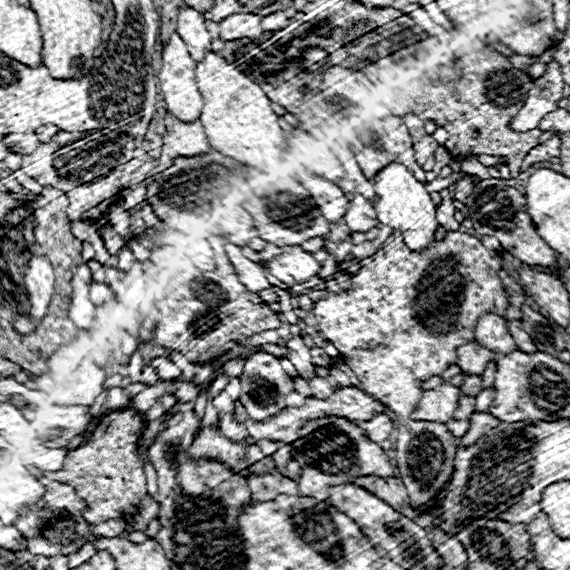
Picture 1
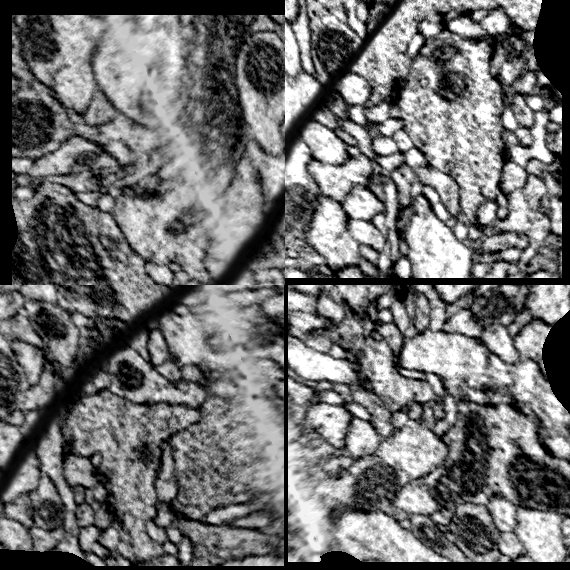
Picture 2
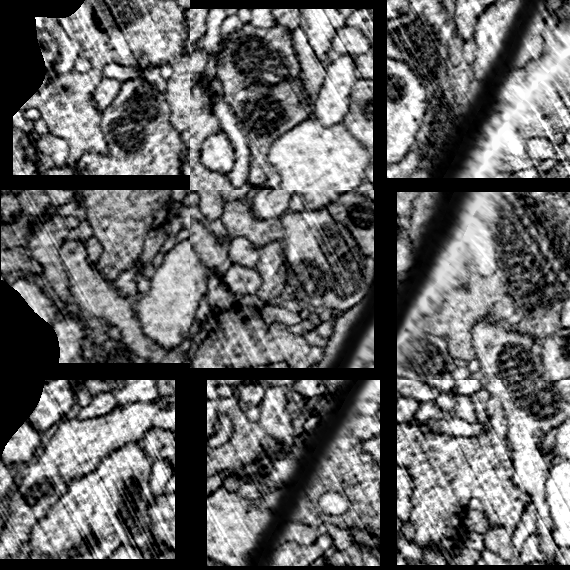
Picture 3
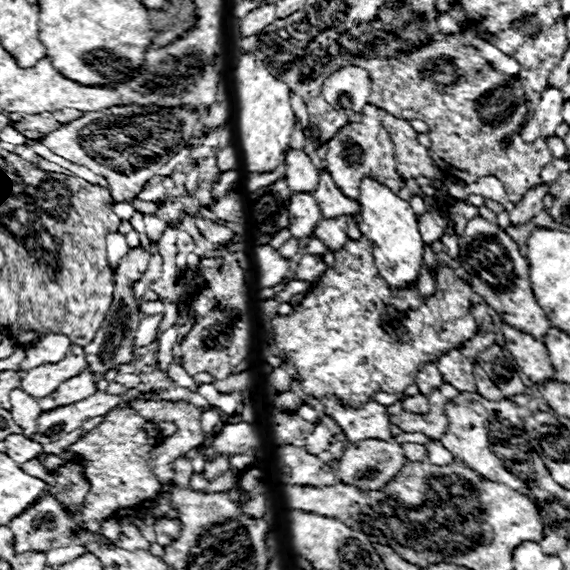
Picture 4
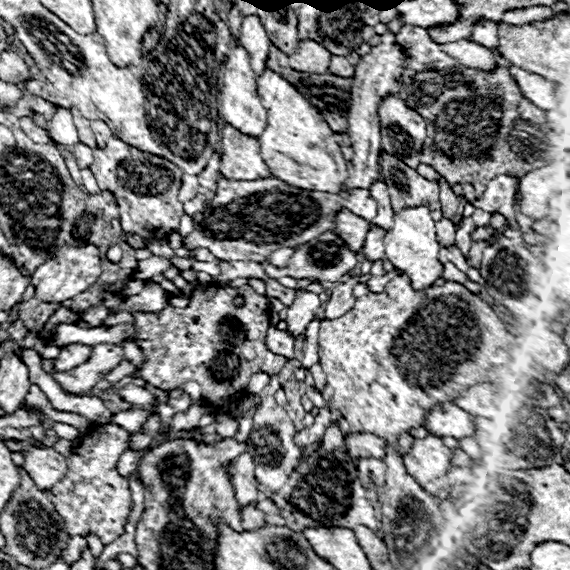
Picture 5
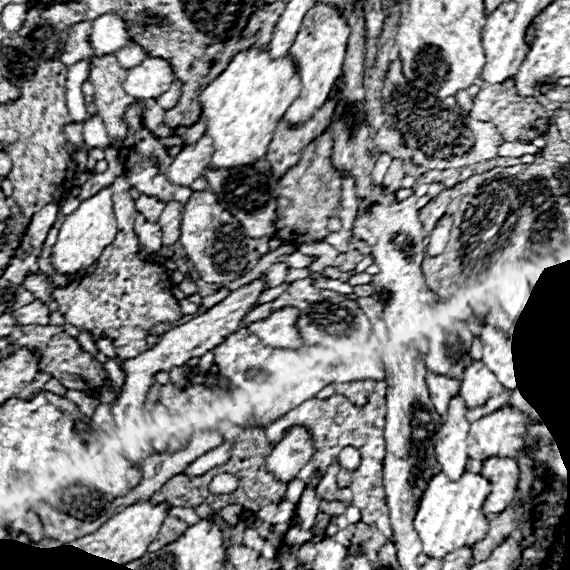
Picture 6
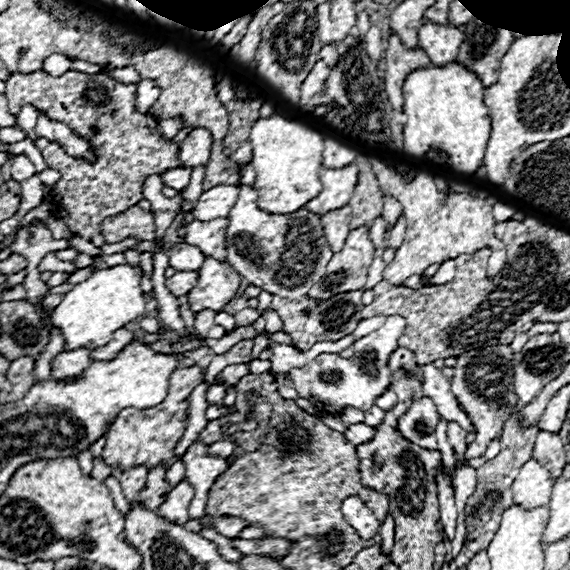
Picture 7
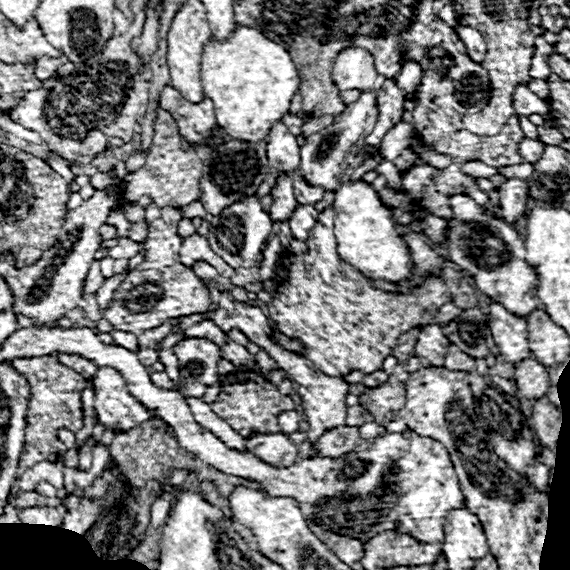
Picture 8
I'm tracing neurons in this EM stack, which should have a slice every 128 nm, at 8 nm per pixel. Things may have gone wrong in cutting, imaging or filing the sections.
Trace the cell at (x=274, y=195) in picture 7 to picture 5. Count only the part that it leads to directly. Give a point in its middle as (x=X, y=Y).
(x=300, y=149)

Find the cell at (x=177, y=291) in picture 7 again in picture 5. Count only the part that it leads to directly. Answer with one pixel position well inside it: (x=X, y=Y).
(x=374, y=238)

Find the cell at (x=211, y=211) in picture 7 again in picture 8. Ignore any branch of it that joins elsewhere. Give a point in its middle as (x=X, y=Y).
(x=284, y=154)

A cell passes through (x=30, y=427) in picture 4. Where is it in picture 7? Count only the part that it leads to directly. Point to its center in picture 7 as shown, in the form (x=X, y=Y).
(x=532, y=487)

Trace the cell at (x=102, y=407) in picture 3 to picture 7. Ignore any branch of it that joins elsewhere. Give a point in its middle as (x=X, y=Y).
(x=21, y=373)

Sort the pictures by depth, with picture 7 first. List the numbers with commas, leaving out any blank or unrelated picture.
7, 2, 3, 6, 8, 4, 1, 5

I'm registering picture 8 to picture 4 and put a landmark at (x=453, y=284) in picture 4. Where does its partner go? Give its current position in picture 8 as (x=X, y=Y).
(x=422, y=257)

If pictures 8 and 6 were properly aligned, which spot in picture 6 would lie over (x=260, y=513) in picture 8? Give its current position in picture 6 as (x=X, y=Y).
(x=153, y=512)

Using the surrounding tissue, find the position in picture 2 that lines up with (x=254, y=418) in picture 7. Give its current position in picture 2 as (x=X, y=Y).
(x=300, y=377)

